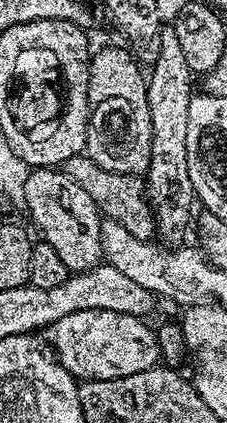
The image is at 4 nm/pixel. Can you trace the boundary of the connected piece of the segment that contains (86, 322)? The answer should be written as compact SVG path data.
M109 309L69 313L46 328L45 339L57 362L79 381L113 381L132 373L145 373L145 369L156 366L161 359L159 336L154 326L151 328L138 315L113 313Z

